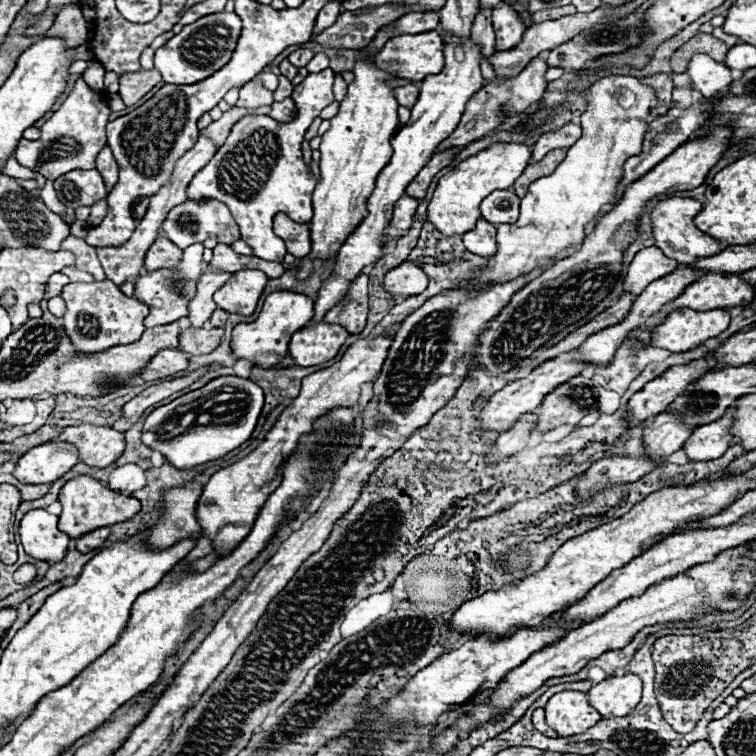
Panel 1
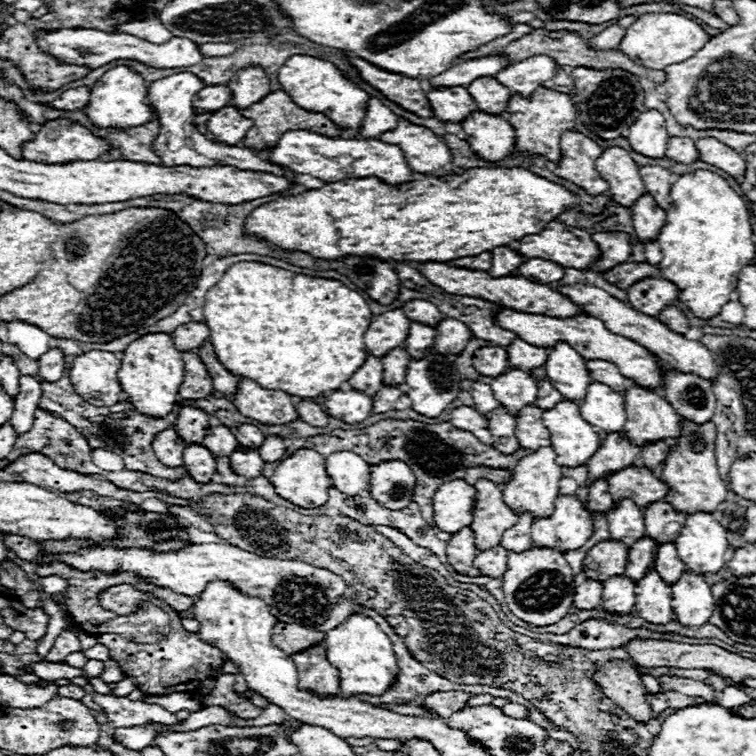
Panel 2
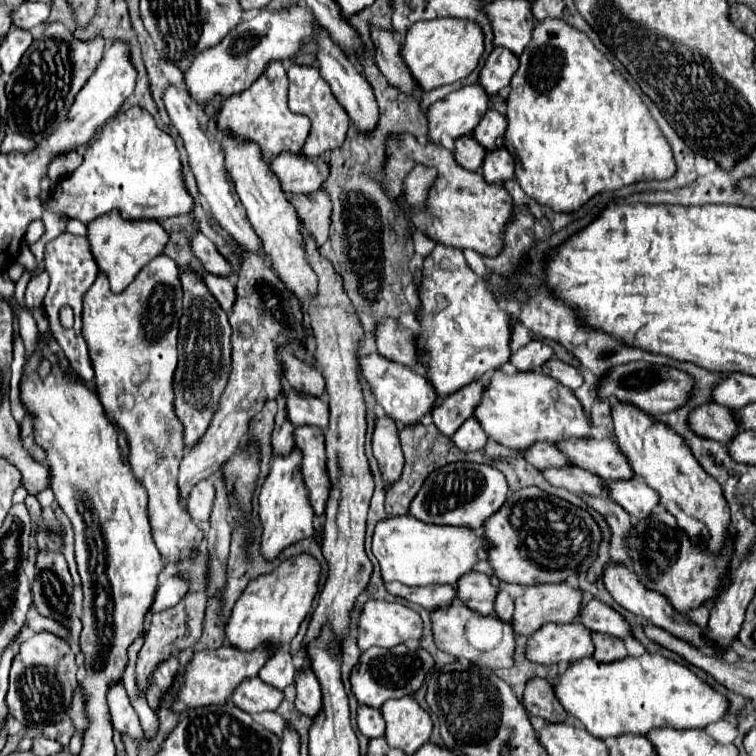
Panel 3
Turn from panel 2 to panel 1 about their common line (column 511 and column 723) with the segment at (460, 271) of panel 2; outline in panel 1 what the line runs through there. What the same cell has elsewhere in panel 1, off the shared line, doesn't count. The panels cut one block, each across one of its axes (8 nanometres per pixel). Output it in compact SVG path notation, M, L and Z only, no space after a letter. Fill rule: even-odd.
M704 274L694 284L690 284L676 300L666 304L658 314L650 316L646 324L636 330L630 338L642 338L646 344L650 344L650 330L658 326L672 310L678 308L730 308L734 304L750 304L754 300L754 288L746 284L740 276L722 276L722 274ZM644 330L648 330L644 334Z

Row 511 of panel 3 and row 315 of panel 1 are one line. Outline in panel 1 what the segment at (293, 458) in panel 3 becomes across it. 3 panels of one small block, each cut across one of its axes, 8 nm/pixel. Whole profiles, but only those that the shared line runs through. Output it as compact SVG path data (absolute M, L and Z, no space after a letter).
M276 290L268 294L254 324L238 324L232 330L234 358L252 360L256 366L262 366L262 368L276 366L286 356L292 334L302 330L312 320L312 316L314 316L314 300L310 296L290 292L290 290Z

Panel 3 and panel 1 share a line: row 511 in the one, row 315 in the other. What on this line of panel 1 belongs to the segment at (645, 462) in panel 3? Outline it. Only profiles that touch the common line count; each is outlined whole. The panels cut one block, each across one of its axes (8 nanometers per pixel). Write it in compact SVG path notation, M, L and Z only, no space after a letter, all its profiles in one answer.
M678 308L668 314L668 318L652 330L652 344L656 348L666 348L674 354L688 352L708 338L716 338L730 324L728 310L706 310L696 312L690 308Z

